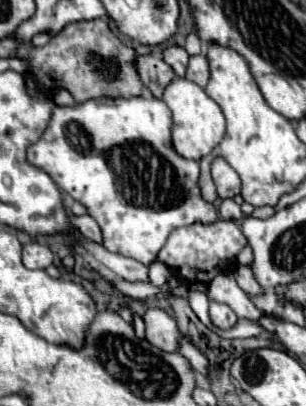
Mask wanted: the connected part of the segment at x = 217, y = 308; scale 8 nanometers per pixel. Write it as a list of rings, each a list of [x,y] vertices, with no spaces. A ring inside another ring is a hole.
[[[211,301],[209,305],[209,315],[211,315],[211,321],[219,327],[219,329],[229,329],[237,323],[237,317],[235,313],[223,305],[223,303],[217,303],[217,301]]]

